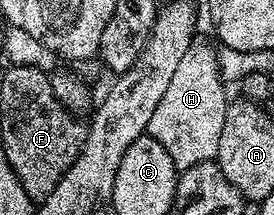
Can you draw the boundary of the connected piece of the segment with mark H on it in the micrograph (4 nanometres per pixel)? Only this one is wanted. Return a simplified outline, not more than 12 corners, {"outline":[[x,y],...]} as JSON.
{"outline":[[187,47],[147,130],[178,170],[216,158],[217,49]]}

